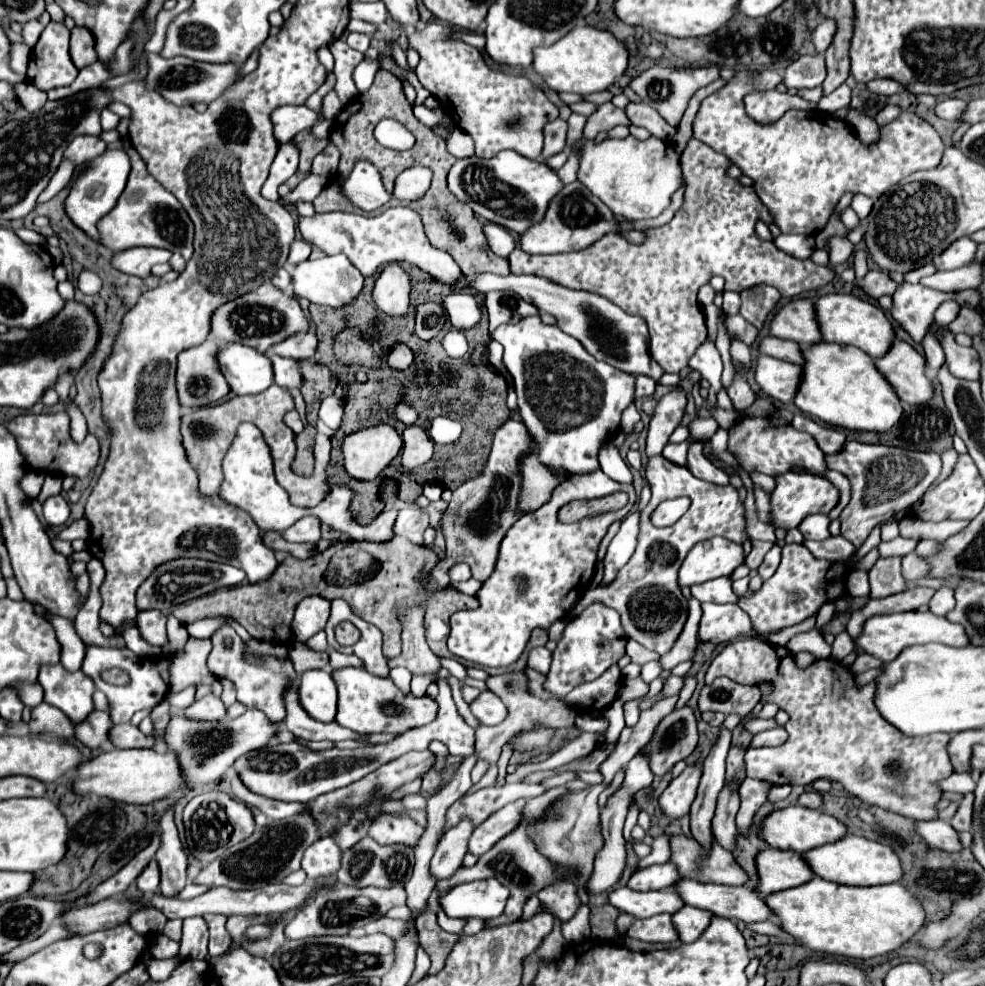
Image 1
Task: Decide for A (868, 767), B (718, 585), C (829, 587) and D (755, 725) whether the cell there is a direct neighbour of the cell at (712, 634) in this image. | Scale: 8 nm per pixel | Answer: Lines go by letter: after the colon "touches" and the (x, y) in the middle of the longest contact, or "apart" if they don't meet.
A: touches (748, 638)
B: touches (720, 603)
C: touches (751, 621)
D: apart

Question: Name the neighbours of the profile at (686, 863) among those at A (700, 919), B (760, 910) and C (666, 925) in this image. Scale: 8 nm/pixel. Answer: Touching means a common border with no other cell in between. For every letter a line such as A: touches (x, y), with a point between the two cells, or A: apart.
A: apart
B: touches (711, 883)
C: apart

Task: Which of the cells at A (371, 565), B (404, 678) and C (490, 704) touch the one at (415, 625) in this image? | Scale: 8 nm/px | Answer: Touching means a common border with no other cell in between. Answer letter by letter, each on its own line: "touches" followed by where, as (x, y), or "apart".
A: touches (401, 629)
B: touches (404, 668)
C: apart

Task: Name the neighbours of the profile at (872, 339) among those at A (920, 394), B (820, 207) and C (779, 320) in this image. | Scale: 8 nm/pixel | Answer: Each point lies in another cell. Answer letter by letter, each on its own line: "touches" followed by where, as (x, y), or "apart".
A: touches (886, 351)
B: apart
C: touches (816, 319)

